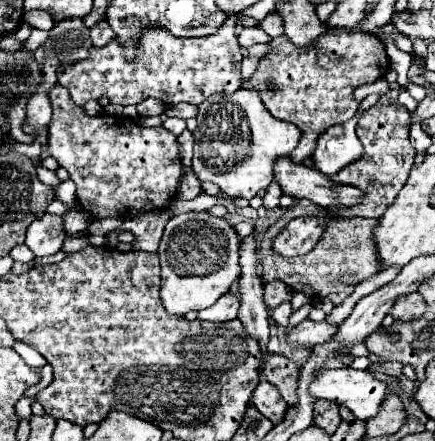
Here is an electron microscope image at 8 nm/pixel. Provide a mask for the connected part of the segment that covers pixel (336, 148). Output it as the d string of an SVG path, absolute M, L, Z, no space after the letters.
M370 95L370 97L362 99L356 115L350 121L332 125L318 137L318 145L312 155L318 171L322 171L326 175L334 175L342 167L346 167L348 163L352 163L360 157L362 145L360 145L360 139L356 137L356 123L358 123L362 111L370 109L378 99L380 99L380 95Z

